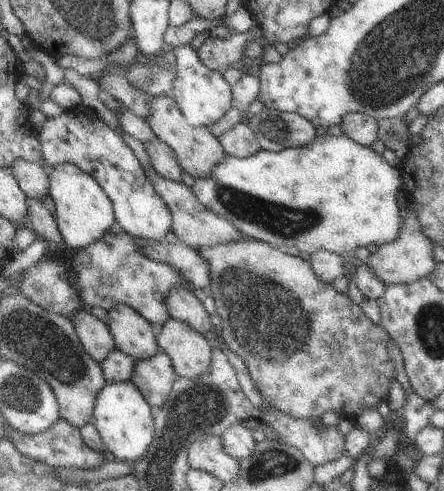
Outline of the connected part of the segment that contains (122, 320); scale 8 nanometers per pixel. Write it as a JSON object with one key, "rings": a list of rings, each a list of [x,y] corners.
{"rings":[[[116,304],[107,312],[115,348],[136,360],[148,360],[160,349],[152,326],[132,306]]]}

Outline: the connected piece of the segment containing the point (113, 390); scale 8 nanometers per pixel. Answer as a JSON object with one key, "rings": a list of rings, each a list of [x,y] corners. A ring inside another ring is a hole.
{"rings":[[[132,381],[110,382],[98,392],[94,404],[93,423],[102,437],[106,451],[117,461],[136,464],[146,454],[154,436],[153,410]]]}

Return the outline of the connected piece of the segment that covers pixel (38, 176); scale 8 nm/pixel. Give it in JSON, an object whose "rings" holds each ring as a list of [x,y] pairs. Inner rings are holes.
{"rings":[[[18,158],[16,162],[12,162],[10,169],[27,198],[42,200],[42,198],[49,195],[49,176],[44,172],[44,168],[40,164],[26,162],[26,160]]]}

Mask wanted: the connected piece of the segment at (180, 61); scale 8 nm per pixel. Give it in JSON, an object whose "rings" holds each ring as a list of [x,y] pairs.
{"rings":[[[175,46],[169,50],[176,56],[178,66],[178,74],[171,94],[180,112],[188,124],[194,127],[214,126],[233,107],[230,84],[226,82],[223,73],[204,66],[198,58],[197,51],[191,46]]]}

